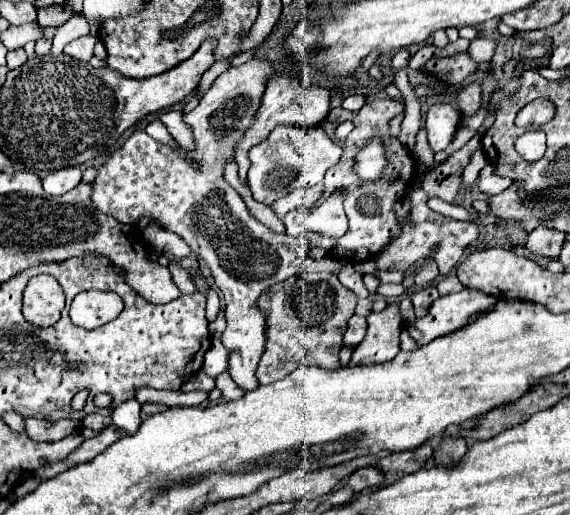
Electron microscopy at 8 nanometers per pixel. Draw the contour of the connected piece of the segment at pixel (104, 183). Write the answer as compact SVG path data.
M260 59L230 67L212 83L200 99L200 105L184 115L196 141L196 149L184 153L202 163L200 171L190 167L180 151L154 141L146 131L136 131L126 139L122 149L114 151L108 161L98 167L92 193L92 199L102 213L128 225L148 215L162 227L180 235L190 245L192 253L210 265L226 303L226 329L220 341L230 353L228 373L244 391L258 387L256 365L266 341L266 319L264 313L256 309L258 297L270 285L318 267L310 259L302 239L276 235L256 221L222 175L224 161L234 155L234 145L242 139L242 133L250 127L254 113L260 107L264 81L272 71L274 67Z

